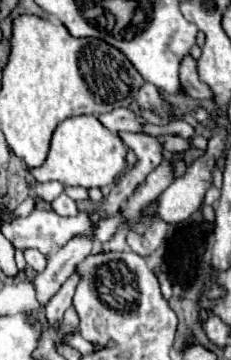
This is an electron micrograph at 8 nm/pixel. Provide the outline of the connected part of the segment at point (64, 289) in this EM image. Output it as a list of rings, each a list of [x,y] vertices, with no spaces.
[[[74,271],[64,281],[64,285],[56,291],[56,295],[48,301],[48,305],[46,305],[46,319],[48,319],[48,323],[58,323],[62,319],[64,311],[72,305],[72,297],[74,297],[74,291],[76,291],[78,283],[80,283],[80,275]]]

